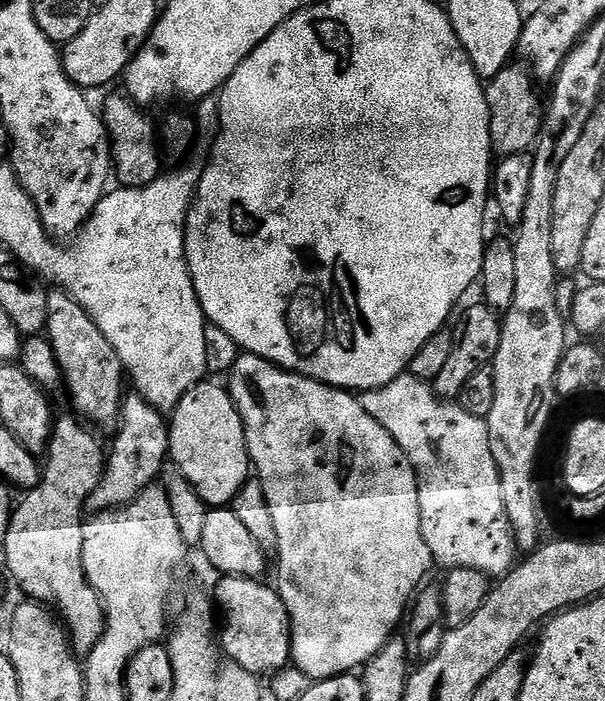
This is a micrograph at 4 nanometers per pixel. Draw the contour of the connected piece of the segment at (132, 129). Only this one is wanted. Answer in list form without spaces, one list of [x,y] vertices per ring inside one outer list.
[[[123,91],[120,92],[106,97],[104,112],[102,108],[102,119],[112,142],[114,180],[122,188],[149,188],[162,175],[160,169],[162,148],[158,143],[158,128],[144,117],[145,109],[141,105]]]

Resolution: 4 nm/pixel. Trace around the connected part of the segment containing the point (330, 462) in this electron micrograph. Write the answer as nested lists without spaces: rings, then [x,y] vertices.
[[[240,354],[240,357],[233,362],[232,377],[226,381],[226,387],[231,392],[232,400],[244,423],[248,459],[254,469],[255,479],[259,480],[266,494],[270,518],[274,518],[276,531],[274,549],[276,548],[277,554],[280,555],[278,591],[288,611],[288,622],[292,629],[291,663],[301,668],[314,682],[363,669],[364,665],[393,639],[395,632],[392,631],[399,626],[400,619],[402,624],[414,593],[425,583],[424,575],[427,574],[428,567],[433,567],[434,564],[430,546],[426,546],[420,529],[418,473],[412,469],[407,454],[398,446],[398,442],[394,442],[392,435],[377,420],[370,418],[366,410],[362,410],[359,399],[353,393],[346,392],[342,388],[331,388],[329,384],[299,376],[297,372],[287,372],[277,364],[271,364],[266,358],[247,354]]]

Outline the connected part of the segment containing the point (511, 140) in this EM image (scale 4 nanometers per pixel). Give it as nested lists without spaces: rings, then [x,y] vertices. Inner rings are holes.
[[[509,66],[494,79],[487,81],[488,109],[490,110],[490,142],[493,153],[503,158],[531,152],[535,148],[544,125],[545,101],[540,101],[537,81],[527,67]]]

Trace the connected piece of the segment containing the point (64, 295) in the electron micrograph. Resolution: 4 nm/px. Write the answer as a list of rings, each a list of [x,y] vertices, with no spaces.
[[[49,291],[46,338],[52,343],[62,373],[63,387],[68,387],[68,392],[72,395],[72,404],[77,408],[75,411],[93,425],[115,425],[120,419],[120,405],[124,403],[126,395],[124,363],[118,358],[114,346],[110,346],[106,334],[98,330],[90,314],[86,314],[86,310],[82,310],[82,306],[74,302],[69,292]]]

